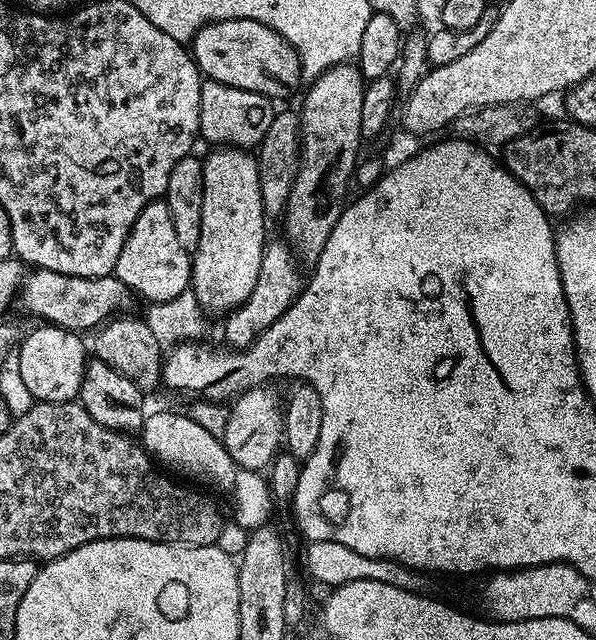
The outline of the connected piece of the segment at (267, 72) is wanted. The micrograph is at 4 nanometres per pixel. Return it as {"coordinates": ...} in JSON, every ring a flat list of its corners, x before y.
{"coordinates":[[226,19,203,25,190,42,190,52,207,80,242,87,242,91,258,91,263,97,288,97,302,82,300,56,294,47,278,31,254,19]]}

